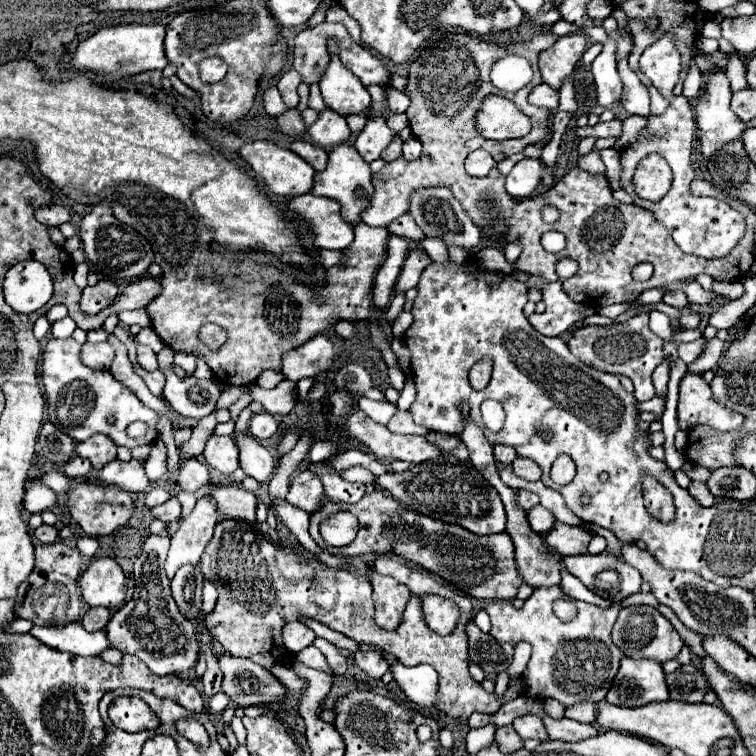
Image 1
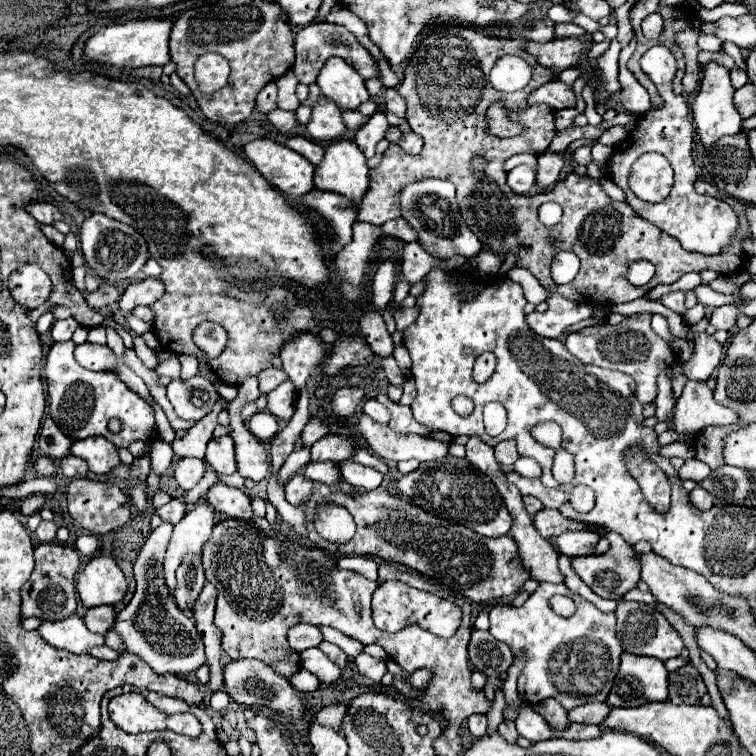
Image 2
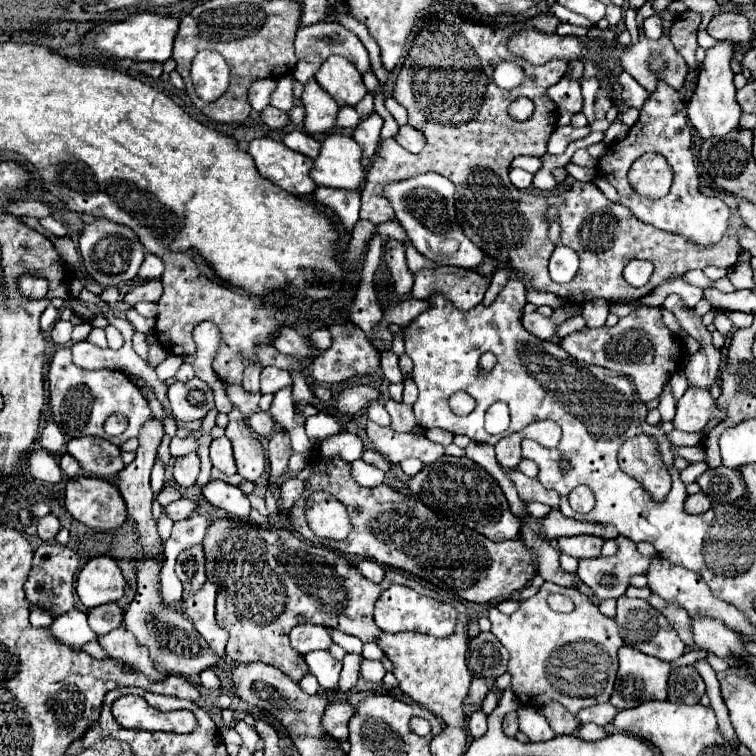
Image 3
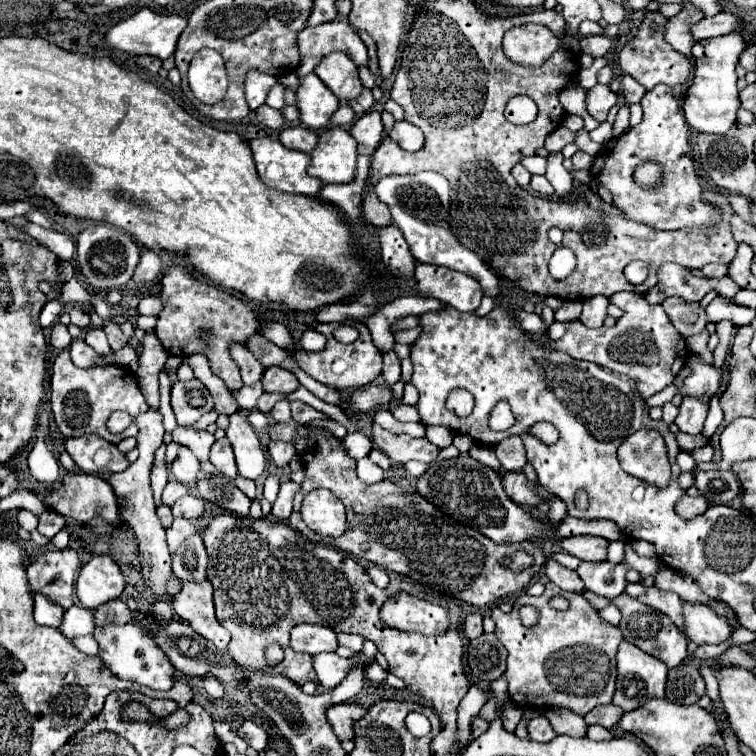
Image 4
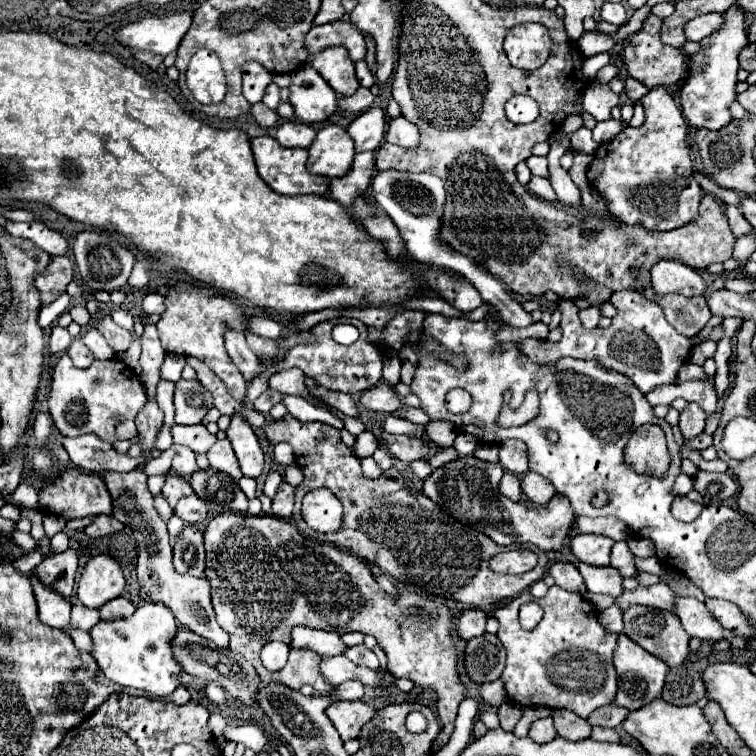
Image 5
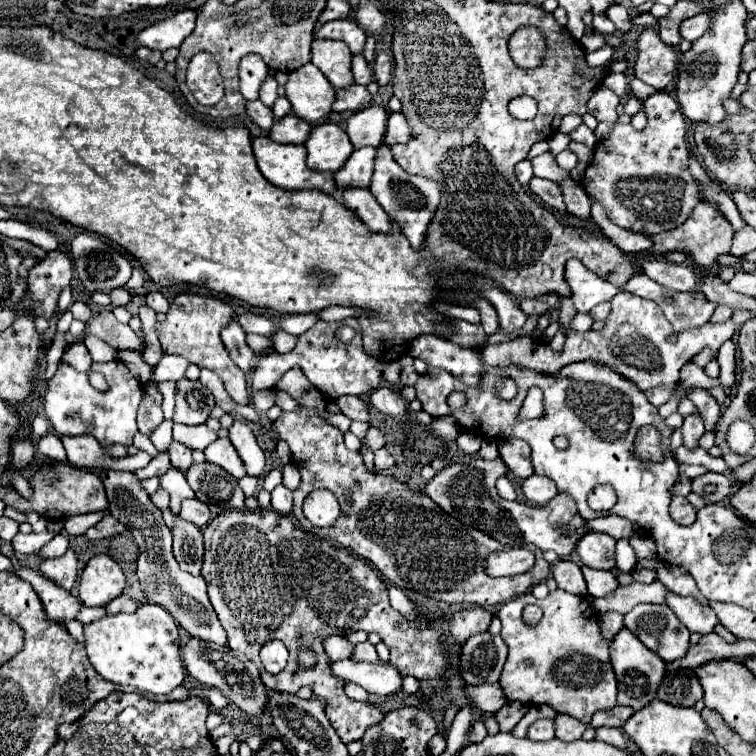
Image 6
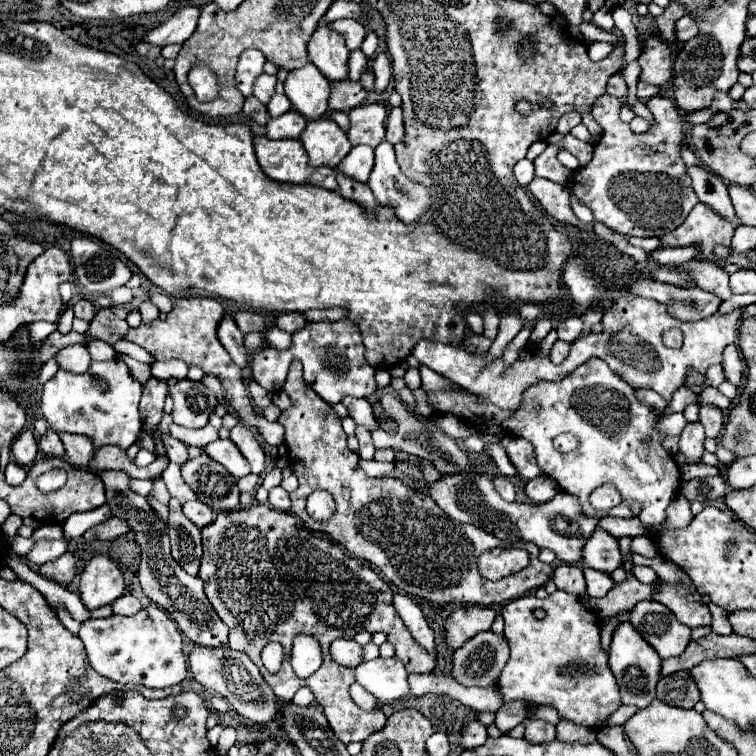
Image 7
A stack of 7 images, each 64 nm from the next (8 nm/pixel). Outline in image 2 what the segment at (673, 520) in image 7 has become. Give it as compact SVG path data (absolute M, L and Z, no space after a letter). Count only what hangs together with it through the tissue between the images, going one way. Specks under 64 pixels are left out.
M696 486L696 488L690 492L690 502L692 502L698 510L708 510L708 508L714 506L712 494L708 494L702 486Z

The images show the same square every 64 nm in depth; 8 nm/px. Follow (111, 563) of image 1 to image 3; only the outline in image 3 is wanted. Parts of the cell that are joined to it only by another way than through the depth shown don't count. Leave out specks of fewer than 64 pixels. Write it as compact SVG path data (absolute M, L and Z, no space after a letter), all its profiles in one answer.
M110 556L92 558L78 574L76 592L86 610L96 608L100 604L118 602L124 596L126 580Z

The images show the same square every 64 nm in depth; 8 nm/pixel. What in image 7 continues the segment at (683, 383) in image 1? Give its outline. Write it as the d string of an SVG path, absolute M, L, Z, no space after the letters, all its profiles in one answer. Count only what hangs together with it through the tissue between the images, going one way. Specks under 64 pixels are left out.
M688 422L680 434L680 452L688 462L698 462L704 452L704 426L700 422Z

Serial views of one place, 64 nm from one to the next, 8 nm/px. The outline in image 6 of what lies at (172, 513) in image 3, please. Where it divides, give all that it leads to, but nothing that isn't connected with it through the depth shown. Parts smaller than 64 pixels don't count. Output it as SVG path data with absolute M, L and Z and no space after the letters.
M188 498L188 500L182 502L178 516L182 520L188 520L188 522L192 522L192 524L196 524L196 526L202 528L210 520L210 508L204 502L200 502L198 498Z

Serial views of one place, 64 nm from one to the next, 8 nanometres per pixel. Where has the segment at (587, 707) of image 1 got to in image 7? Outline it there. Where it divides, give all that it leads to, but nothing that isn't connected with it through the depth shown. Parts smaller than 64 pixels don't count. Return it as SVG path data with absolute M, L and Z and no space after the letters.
M620 706L612 716L608 716L606 720L606 726L616 726L616 724L624 724L632 714L636 712L636 708L632 706Z

